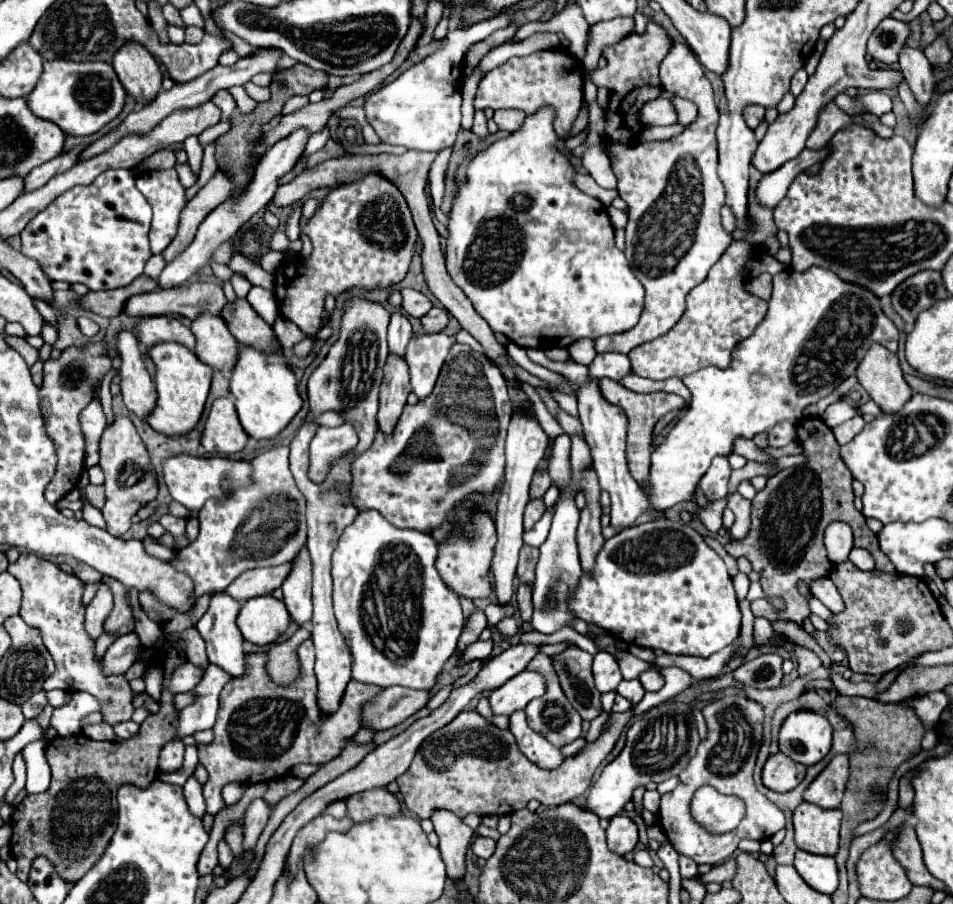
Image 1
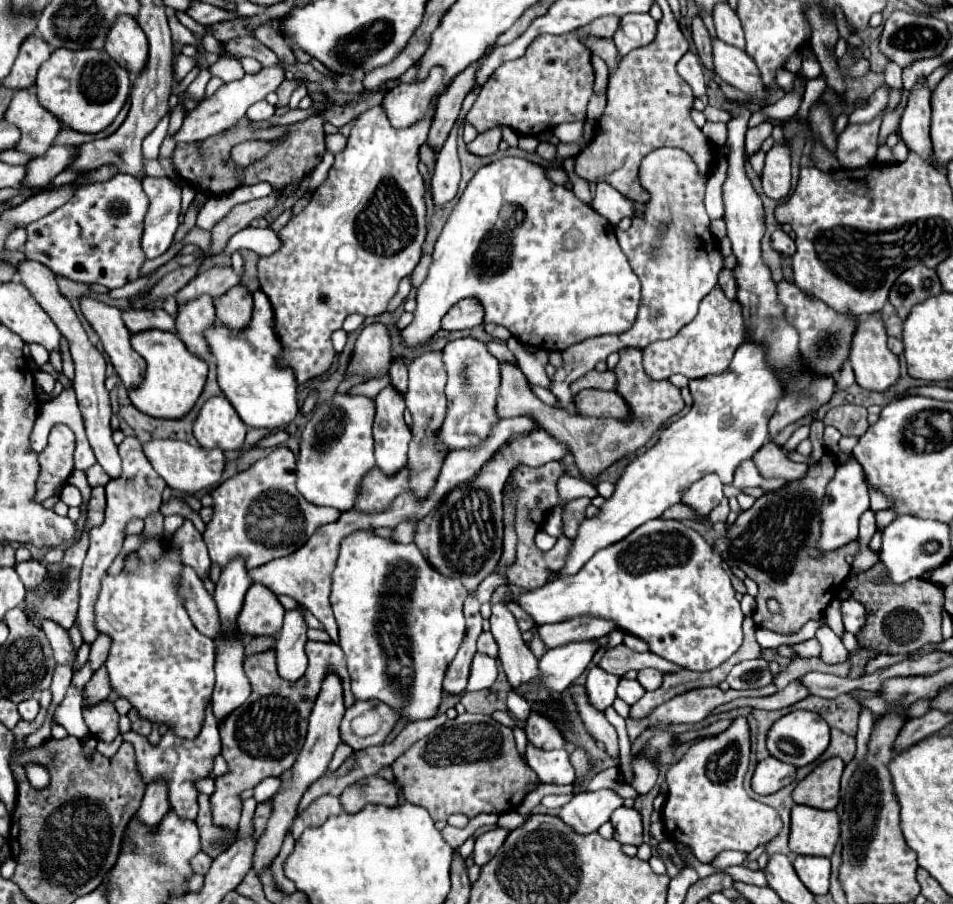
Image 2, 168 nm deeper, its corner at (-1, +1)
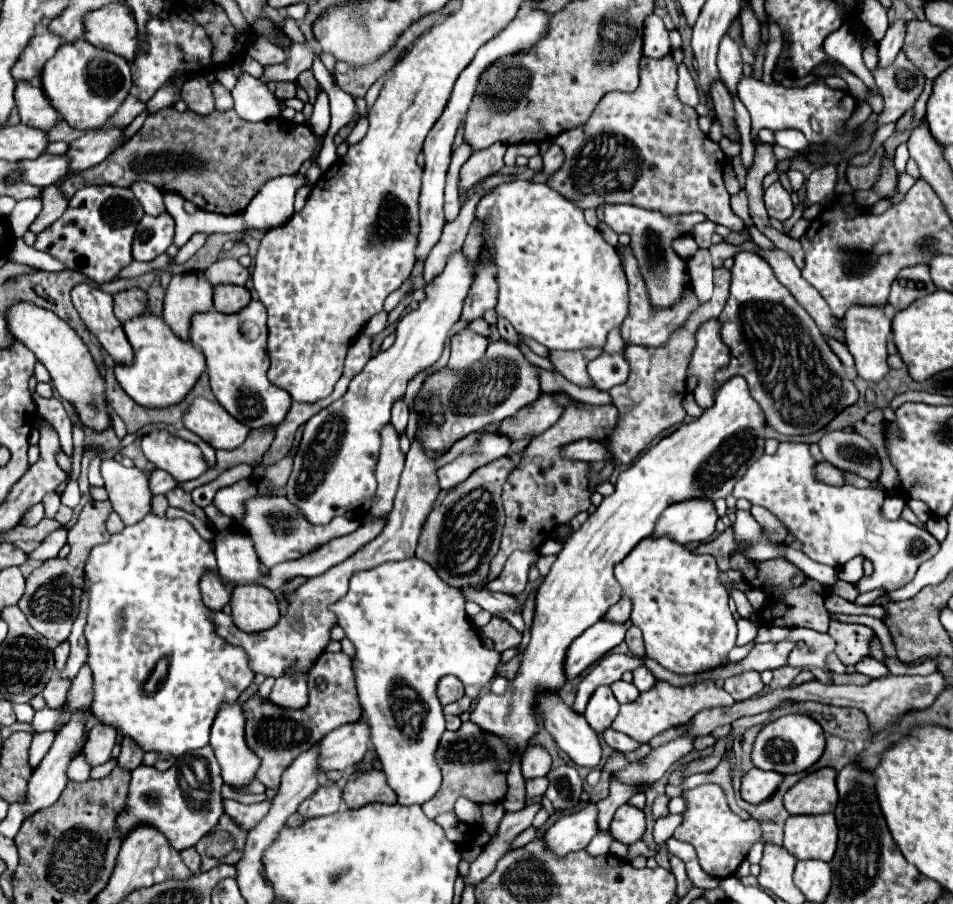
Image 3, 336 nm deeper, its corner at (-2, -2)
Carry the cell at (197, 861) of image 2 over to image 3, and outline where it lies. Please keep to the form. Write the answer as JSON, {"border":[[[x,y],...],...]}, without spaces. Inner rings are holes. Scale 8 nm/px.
{"border":[[[187,848],[187,850],[183,850],[183,852],[181,852],[181,858],[183,858],[185,866],[187,866],[193,874],[195,874],[195,872],[199,872],[201,858],[199,858],[199,854],[197,854],[197,850],[195,850],[195,848]]]}

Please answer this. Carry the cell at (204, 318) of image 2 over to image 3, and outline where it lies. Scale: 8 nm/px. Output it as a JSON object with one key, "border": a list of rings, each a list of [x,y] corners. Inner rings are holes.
{"border":[[[203,270],[185,274],[173,274],[165,292],[163,318],[171,330],[189,340],[189,324],[195,312],[207,312],[213,308],[213,286],[203,276]]]}

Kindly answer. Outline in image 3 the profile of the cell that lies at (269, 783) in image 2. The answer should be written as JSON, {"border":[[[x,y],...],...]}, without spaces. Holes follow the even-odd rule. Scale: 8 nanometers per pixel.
{"border":[[[225,800],[225,812],[241,830],[251,830],[263,818],[263,814],[267,814],[267,810],[269,810],[269,802],[241,804],[235,800]]]}

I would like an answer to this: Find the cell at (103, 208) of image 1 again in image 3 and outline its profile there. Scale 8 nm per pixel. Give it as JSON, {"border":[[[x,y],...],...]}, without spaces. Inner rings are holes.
{"border":[[[87,186],[75,192],[63,216],[37,236],[35,248],[55,256],[67,268],[85,274],[97,284],[105,284],[131,264],[131,242],[143,214],[139,200],[129,188]]]}

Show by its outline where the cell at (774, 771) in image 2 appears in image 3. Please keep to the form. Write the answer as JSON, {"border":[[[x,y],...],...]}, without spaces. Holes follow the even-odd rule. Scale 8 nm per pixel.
{"border":[[[751,768],[743,780],[741,780],[741,798],[749,804],[761,804],[775,792],[775,788],[781,784],[783,776],[777,772],[763,772],[759,768]]]}

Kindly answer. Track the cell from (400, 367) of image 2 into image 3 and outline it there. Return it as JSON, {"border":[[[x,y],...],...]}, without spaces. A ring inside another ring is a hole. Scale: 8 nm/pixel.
{"border":[[[401,400],[391,410],[391,426],[397,430],[399,436],[407,430],[407,420],[409,420],[409,406],[405,404],[405,400]]]}

